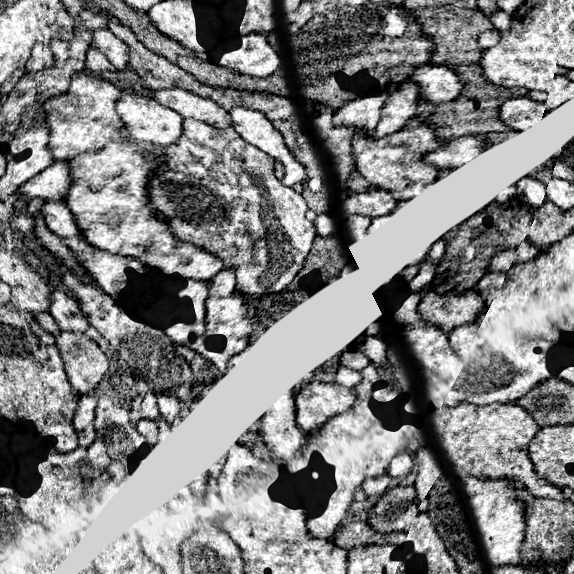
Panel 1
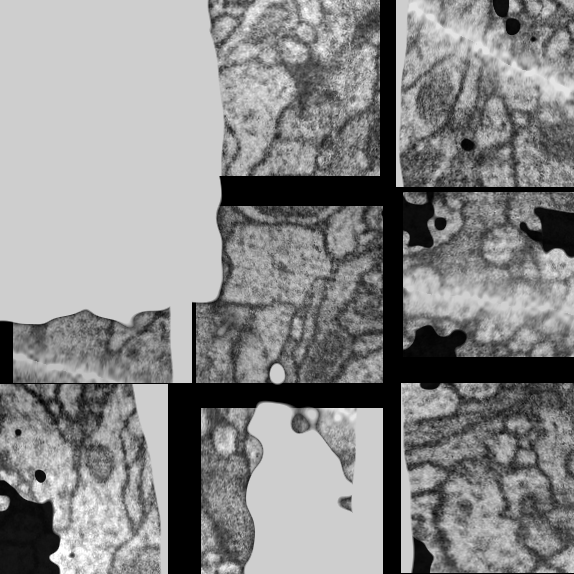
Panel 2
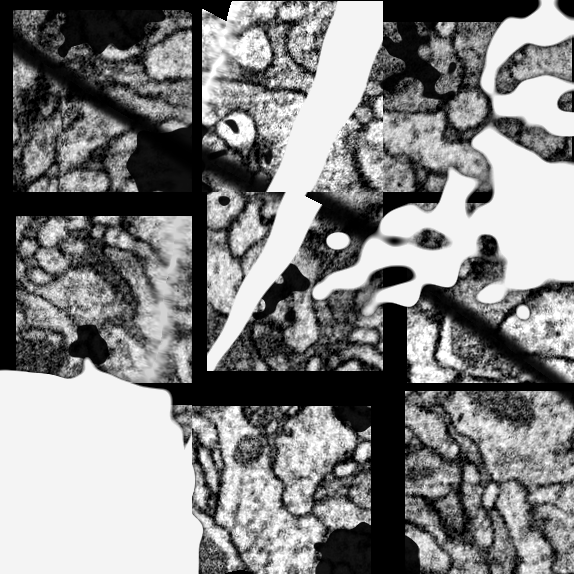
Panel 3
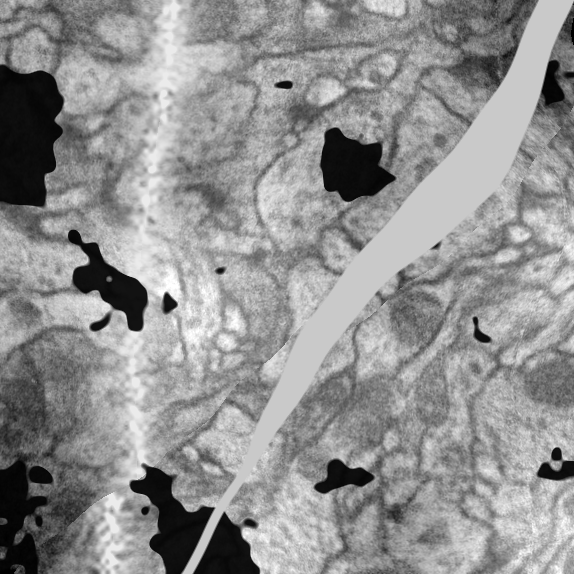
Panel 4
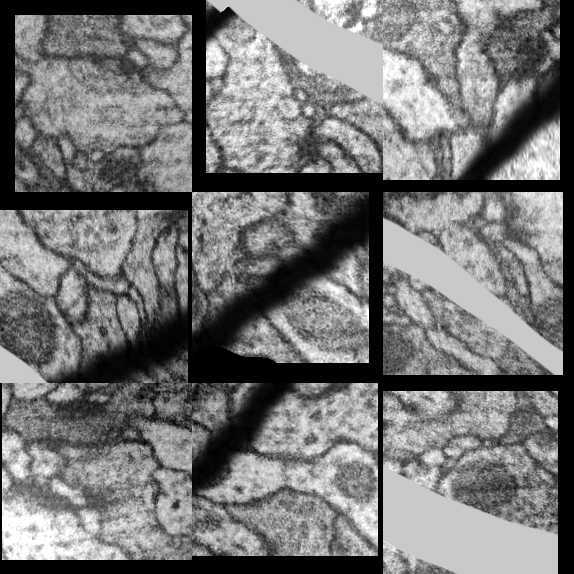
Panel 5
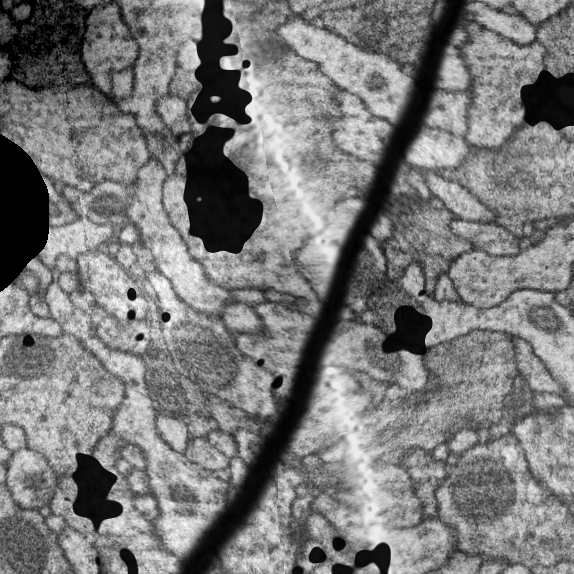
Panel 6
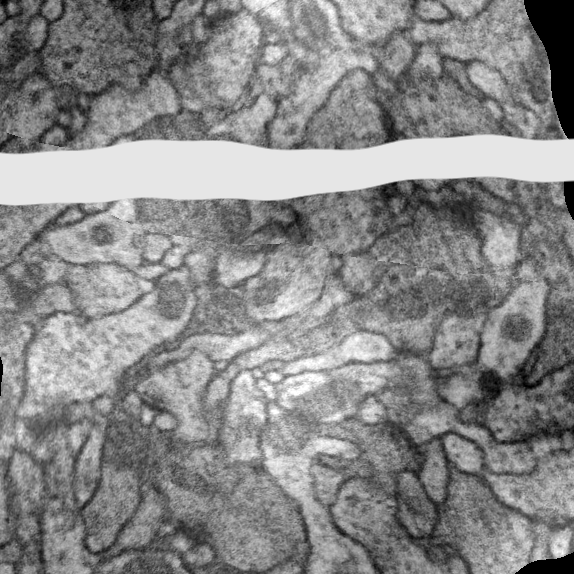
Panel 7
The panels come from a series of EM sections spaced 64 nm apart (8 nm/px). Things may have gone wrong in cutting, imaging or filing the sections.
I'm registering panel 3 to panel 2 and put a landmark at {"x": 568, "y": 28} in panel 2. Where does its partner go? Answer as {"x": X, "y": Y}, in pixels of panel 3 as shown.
{"x": 39, "y": 242}

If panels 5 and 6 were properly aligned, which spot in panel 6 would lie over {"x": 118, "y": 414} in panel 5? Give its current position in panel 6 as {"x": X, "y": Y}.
{"x": 277, "y": 26}

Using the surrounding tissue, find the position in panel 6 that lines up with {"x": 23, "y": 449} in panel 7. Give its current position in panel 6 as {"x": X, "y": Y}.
{"x": 308, "y": 573}

